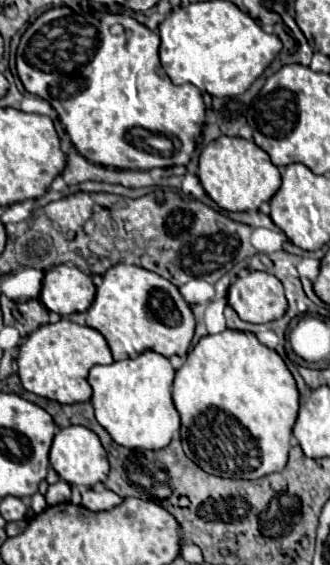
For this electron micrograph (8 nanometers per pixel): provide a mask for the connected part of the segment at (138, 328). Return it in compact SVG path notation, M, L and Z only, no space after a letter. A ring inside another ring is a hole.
M115 265L103 275L103 283L97 287L95 301L87 311L87 325L107 339L115 361L135 358L143 351L185 357L195 331L191 307L179 289L161 275L137 265Z

